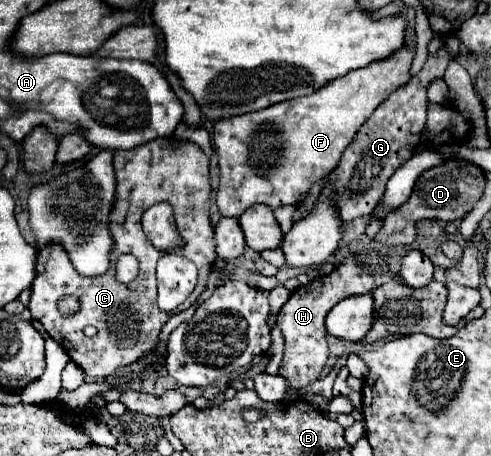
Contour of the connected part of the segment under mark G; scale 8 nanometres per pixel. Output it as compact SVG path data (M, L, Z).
M446 48L438 50L436 54L430 54L424 68L406 86L394 90L394 94L374 110L368 122L358 130L356 140L344 150L336 170L326 176L326 180L330 180L336 192L340 194L340 212L344 224L348 224L358 216L372 214L372 210L384 196L386 182L390 180L390 176L406 160L412 158L418 146L418 136L426 124L426 106L428 106L426 88L434 78L444 76L446 64L448 64Z

